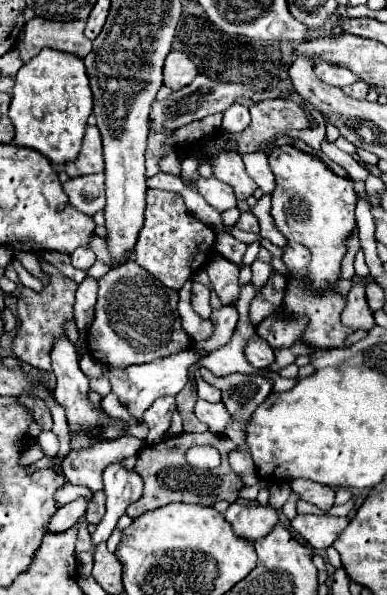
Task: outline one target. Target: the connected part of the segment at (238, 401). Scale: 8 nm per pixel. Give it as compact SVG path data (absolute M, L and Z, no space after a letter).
M200 367L198 373L206 383L222 391L222 403L238 423L244 423L272 391L272 383L256 375L230 373L226 377L216 377L206 367Z

